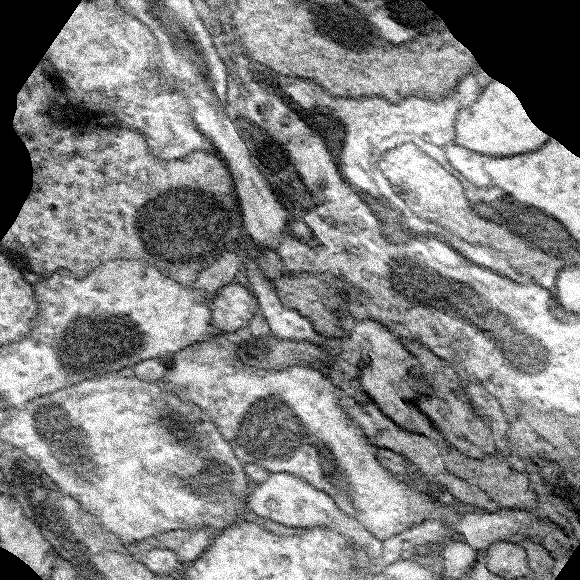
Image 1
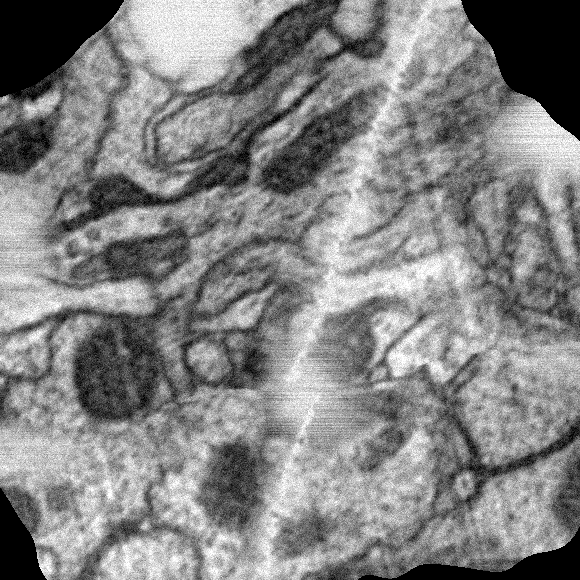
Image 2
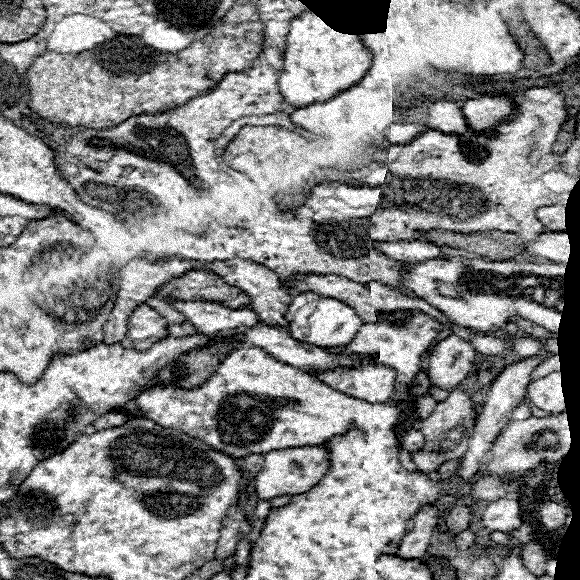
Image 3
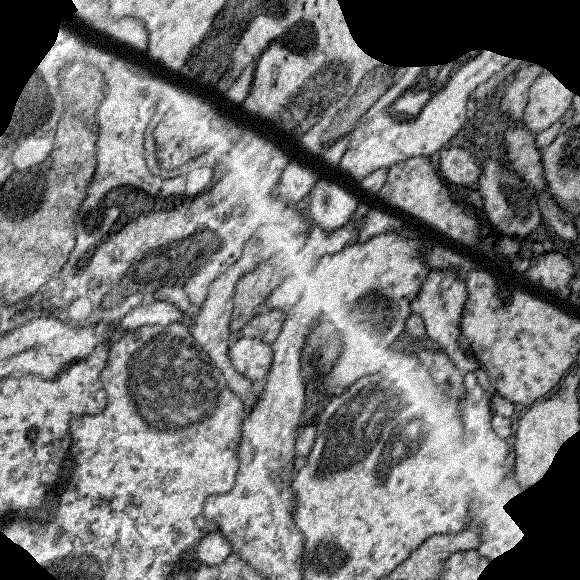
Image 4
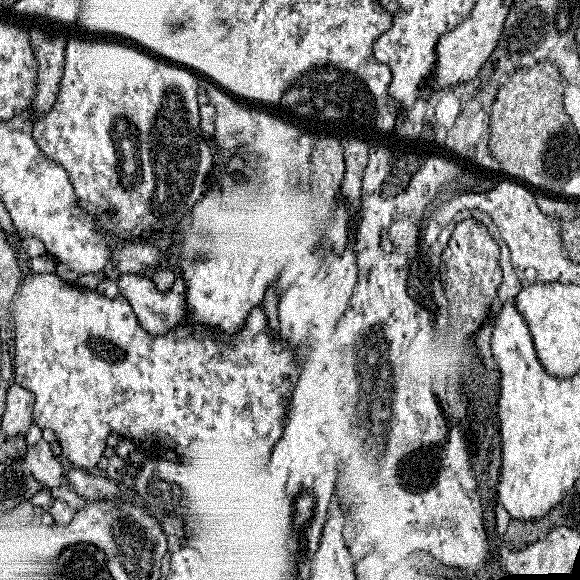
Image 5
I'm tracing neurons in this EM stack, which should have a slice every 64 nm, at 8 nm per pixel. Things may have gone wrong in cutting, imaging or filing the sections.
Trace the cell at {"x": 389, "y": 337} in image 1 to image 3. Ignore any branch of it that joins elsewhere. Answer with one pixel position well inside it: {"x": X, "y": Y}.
{"x": 325, "y": 321}

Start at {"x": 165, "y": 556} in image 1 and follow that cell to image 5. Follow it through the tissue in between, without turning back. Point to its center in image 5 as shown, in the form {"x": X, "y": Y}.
{"x": 34, "y": 247}

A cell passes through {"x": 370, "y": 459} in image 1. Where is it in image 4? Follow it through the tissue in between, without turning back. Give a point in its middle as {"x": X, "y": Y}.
{"x": 362, "y": 293}

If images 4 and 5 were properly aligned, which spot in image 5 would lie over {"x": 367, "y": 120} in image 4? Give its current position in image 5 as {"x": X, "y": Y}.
{"x": 330, "y": 469}

